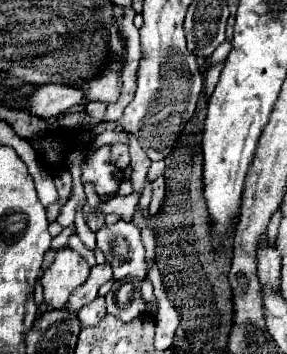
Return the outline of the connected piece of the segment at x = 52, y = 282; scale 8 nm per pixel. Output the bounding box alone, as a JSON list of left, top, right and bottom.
[42,248,88,310]

